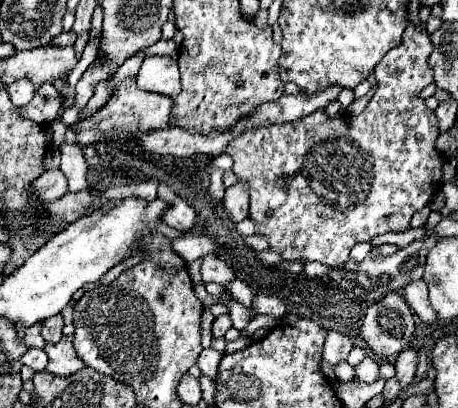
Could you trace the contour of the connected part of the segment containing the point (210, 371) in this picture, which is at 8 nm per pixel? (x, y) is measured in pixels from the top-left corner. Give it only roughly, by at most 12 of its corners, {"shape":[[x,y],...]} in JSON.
{"shape":[[204,349],[198,357],[202,375],[216,379],[222,353]]}

